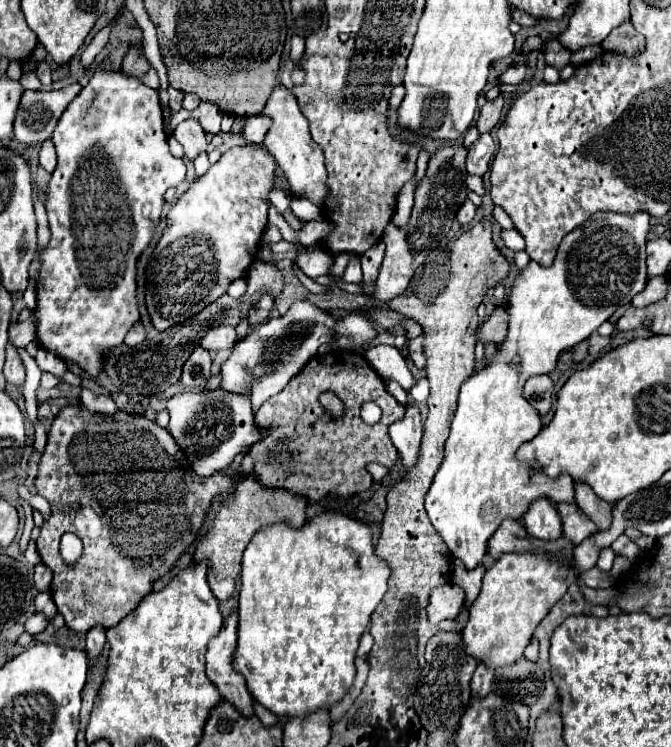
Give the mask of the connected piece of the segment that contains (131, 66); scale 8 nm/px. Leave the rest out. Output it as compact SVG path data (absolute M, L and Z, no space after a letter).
M132 48L126 56L124 56L124 62L122 62L122 72L128 74L128 76L136 76L136 78L142 78L146 72L148 72L150 64L144 56L144 52L140 48Z

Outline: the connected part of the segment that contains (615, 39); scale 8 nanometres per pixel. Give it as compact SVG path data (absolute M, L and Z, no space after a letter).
M626 20L624 24L620 24L618 28L614 28L606 40L602 42L602 48L606 52L620 52L626 56L634 56L640 54L646 46L646 40L642 38L642 34L638 34L632 26L630 20Z

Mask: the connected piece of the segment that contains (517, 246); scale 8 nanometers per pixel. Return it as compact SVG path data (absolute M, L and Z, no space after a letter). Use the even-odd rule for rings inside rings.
M510 228L510 230L502 230L502 242L504 242L504 246L506 248L510 248L510 250L514 250L514 252L518 252L518 250L524 250L524 238L522 238L522 234L518 234L518 230L516 228Z

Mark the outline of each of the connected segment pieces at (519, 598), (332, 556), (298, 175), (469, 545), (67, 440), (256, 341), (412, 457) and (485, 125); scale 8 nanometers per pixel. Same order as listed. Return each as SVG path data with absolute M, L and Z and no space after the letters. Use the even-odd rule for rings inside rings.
M502 554L484 574L482 590L470 606L470 618L462 630L466 652L496 670L522 658L536 626L568 590L570 566L562 554Z
M336 510L320 512L300 528L292 528L288 522L276 522L276 524L264 526L252 536L250 544L244 550L240 580L242 580L240 606L238 606L240 608L240 622L238 622L238 648L236 648L236 656L234 656L234 666L236 666L238 674L242 674L246 678L246 686L248 686L250 694L264 708L274 712L278 718L306 716L310 712L316 712L320 708L330 708L332 704L336 704L346 694L346 690L352 686L352 680L356 676L354 658L356 658L356 648L358 648L358 642L360 642L360 636L366 630L374 608L380 604L380 600L386 592L388 566L374 552L372 528L366 522L350 518L350 516L346 516L342 512L336 512Z
M274 88L264 110L260 112L262 116L268 116L272 120L270 130L266 132L264 146L270 150L274 160L278 162L280 170L286 174L292 190L300 198L310 198L314 204L324 206L324 198L328 194L326 190L326 168L324 168L324 154L320 146L310 138L308 122L304 114L298 108L296 96L288 88Z
M598 212L598 214L592 214L584 226L578 226L574 228L574 232L566 234L566 238L562 238L560 242L560 248L558 248L558 254L552 262L552 266L544 268L540 266L538 262L530 260L530 264L520 272L520 276L512 282L510 286L510 294L508 294L508 334L504 338L502 344L496 346L496 352L492 356L490 362L486 362L486 366L478 372L474 372L470 378L466 378L466 384L462 384L460 388L460 398L458 398L458 410L456 410L456 416L452 420L452 428L450 428L450 436L446 440L446 446L444 446L444 460L442 460L442 466L438 468L438 474L434 474L434 482L430 484L430 490L426 492L426 512L430 516L430 522L434 524L434 528L440 532L440 536L444 538L444 542L448 544L450 552L454 558L460 558L464 562L464 566L468 570L476 568L484 556L486 556L486 544L488 544L488 538L496 532L496 528L500 526L500 522L504 518L522 518L530 506L530 502L546 496L550 498L552 502L574 502L574 488L572 488L572 478L566 478L566 474L562 478L542 478L542 474L534 474L534 470L530 470L530 466L526 466L524 462L518 462L516 458L516 452L520 448L520 444L532 440L540 430L542 430L542 420L540 420L540 414L534 412L534 406L530 406L530 402L526 402L524 394L522 394L522 386L524 382L534 376L534 374L550 374L554 368L556 368L556 362L558 362L558 356L560 352L564 350L570 350L572 346L576 346L578 342L582 342L584 338L590 336L590 332L594 332L602 322L606 322L614 310L620 306L620 304L628 304L638 292L644 290L646 286L646 240L648 240L648 232L650 232L650 214L646 212L636 212L636 214L618 214L618 212Z
M66 406L54 416L52 428L48 430L48 444L40 458L34 486L50 504L50 518L42 524L36 544L42 560L54 572L50 586L52 598L68 628L88 632L96 624L104 624L106 628L116 626L138 606L138 602L152 590L154 580L164 576L192 544L216 494L228 492L234 486L234 480L228 474L198 478L188 468L186 456L180 452L168 430L146 416L122 410L116 410L114 416L90 414L90 410L82 406ZM84 506L96 510L104 524L104 532L94 540L86 538L82 558L74 566L68 566L60 556L60 538L64 532L74 532L74 516Z
M294 302L284 316L264 322L260 328L250 330L242 340L234 344L232 356L222 364L222 388L246 394L250 386L250 398L254 410L258 410L264 400L276 396L304 366L316 356L318 348L332 338L340 340L342 350L352 350L364 354L368 344L378 336L376 326L362 314L348 314L344 318L334 318L330 312L310 304Z
M414 404L406 406L406 414L402 422L394 422L390 426L390 438L402 456L404 468L412 468L416 464L416 456L420 450L420 440L422 440L422 418L420 410Z
M498 96L496 100L484 104L484 108L480 110L480 118L478 118L478 132L480 134L490 132L498 124L500 114L502 114L502 106L504 106L504 98L502 96Z

